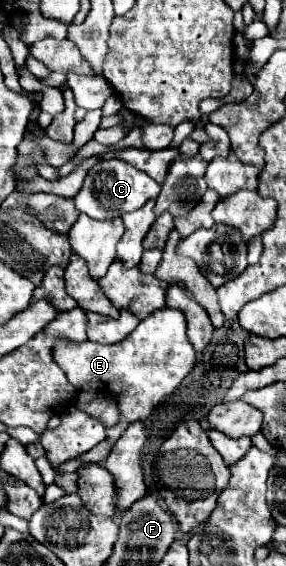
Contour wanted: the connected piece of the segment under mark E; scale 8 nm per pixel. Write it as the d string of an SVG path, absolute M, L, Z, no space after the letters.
M163 307L143 319L127 339L115 345L89 339L83 343L59 339L53 347L53 359L65 371L75 389L111 393L123 413L121 423L131 423L145 421L149 413L177 389L195 365L195 349L187 337L185 315L179 309Z

